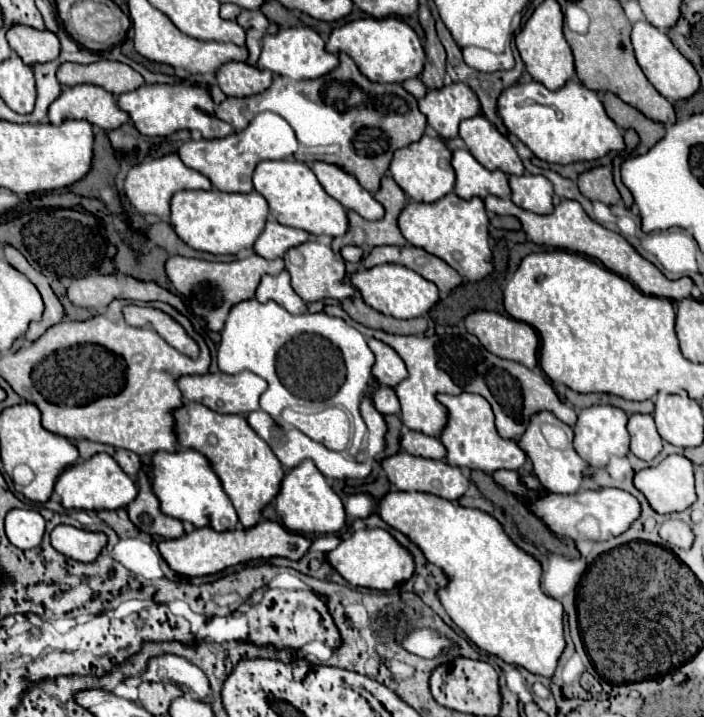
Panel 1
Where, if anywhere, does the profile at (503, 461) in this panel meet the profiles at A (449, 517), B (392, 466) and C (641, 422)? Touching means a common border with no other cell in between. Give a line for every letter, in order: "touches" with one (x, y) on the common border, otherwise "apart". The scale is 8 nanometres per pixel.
A: apart
B: touches (454, 465)
C: apart

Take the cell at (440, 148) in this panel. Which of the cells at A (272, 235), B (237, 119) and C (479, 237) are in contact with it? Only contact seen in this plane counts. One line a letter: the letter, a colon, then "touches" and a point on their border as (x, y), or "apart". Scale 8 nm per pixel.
A: apart
B: touches (401, 148)
C: touches (431, 202)

